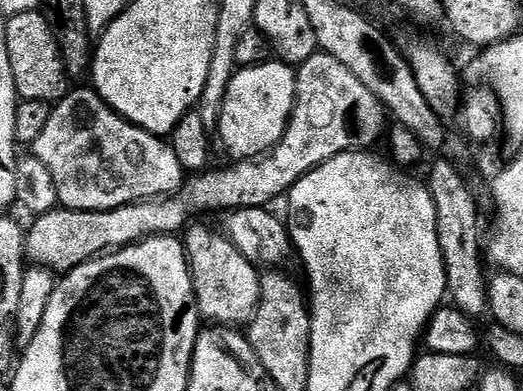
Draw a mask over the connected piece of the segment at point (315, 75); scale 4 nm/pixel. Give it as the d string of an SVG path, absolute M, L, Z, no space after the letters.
M322 51L315 53L305 63L298 66L295 76L295 109L291 112L291 119L287 122L287 130L283 133L283 138L275 145L275 148L270 153L258 158L258 159L239 159L228 169L214 169L214 167L208 168L206 171L199 173L198 175L191 175L184 180L182 189L178 193L164 197L162 199L152 199L150 201L136 201L133 205L122 205L116 209L106 209L105 211L85 211L84 209L68 209L66 207L56 207L53 211L49 211L45 215L34 218L30 223L29 228L25 233L25 257L32 266L42 267L44 269L50 269L52 273L56 275L66 275L71 270L77 268L79 265L84 265L87 261L92 261L93 258L100 256L108 251L114 251L117 249L124 249L126 245L135 245L144 237L165 237L168 235L178 234L180 231L188 228L191 215L197 213L216 213L216 215L222 215L224 213L230 213L232 209L262 209L270 206L270 201L275 201L279 196L290 194L291 188L299 184L302 177L305 177L309 171L313 171L317 167L321 167L321 163L326 161L332 161L334 157L341 155L342 153L353 153L359 150L367 151L379 141L379 136L383 133L383 116L385 117L385 110L381 102L379 102L373 93L369 91L359 79L340 60L329 56L329 54Z

